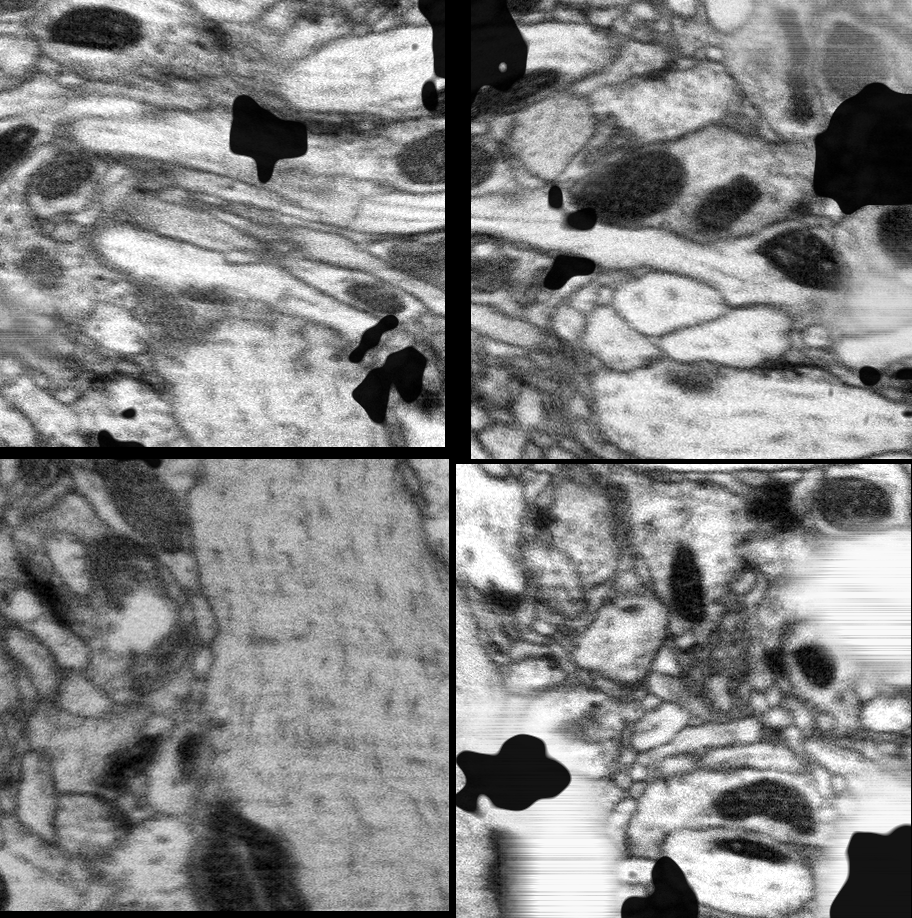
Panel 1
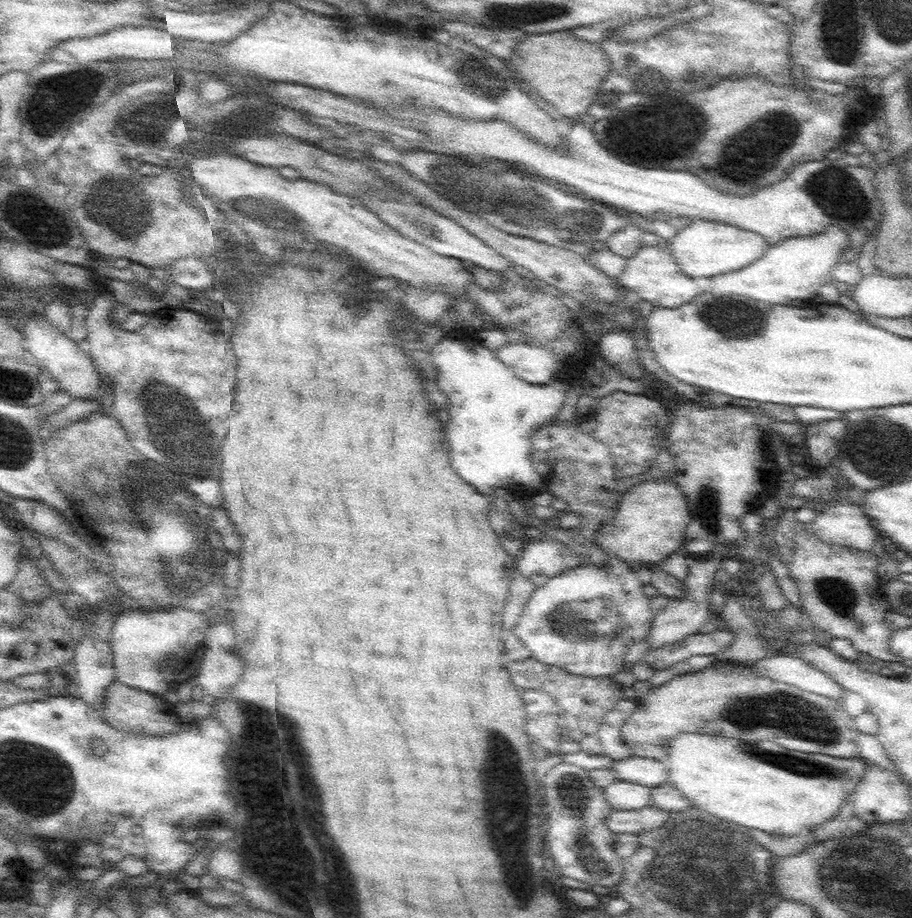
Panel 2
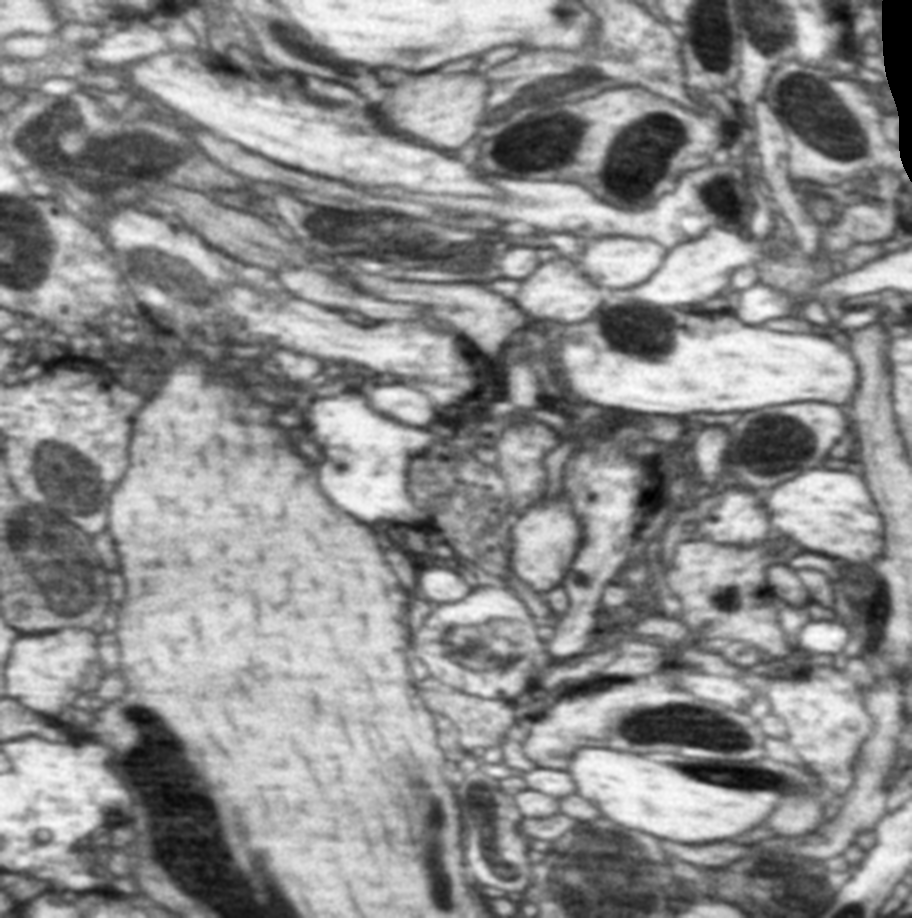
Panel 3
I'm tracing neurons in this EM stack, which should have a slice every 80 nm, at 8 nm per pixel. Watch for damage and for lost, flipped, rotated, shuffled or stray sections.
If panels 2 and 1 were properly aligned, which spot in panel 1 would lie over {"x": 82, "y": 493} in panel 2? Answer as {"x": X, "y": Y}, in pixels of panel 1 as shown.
{"x": 57, "y": 573}

